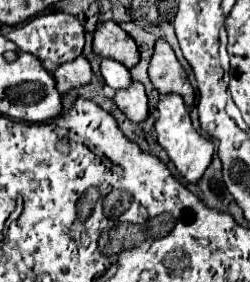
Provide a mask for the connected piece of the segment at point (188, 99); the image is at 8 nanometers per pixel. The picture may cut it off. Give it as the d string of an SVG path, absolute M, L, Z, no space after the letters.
M159 40L155 44L155 52L149 62L149 78L161 96L179 94L185 100L187 108L193 104L195 92L189 84L187 72L177 62L171 46L165 40Z

